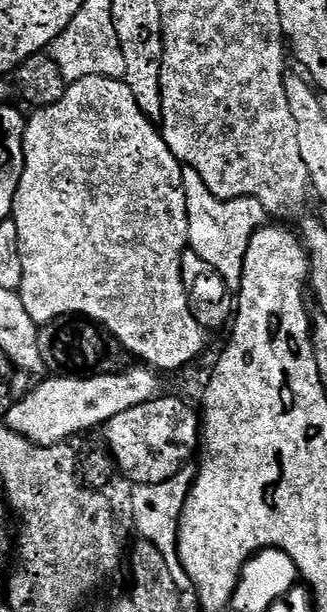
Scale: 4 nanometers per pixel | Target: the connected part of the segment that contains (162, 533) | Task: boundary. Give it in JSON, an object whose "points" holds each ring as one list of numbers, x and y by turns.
{"points":[[188,463,177,471,177,475,156,485,135,485,131,493,131,517,139,528,138,536,144,541,153,543,153,547,157,547,161,555,165,555,165,564,173,574,173,583,177,583,180,591,191,589,191,580,179,558,179,520,189,491,195,482,196,472,196,466]]}

